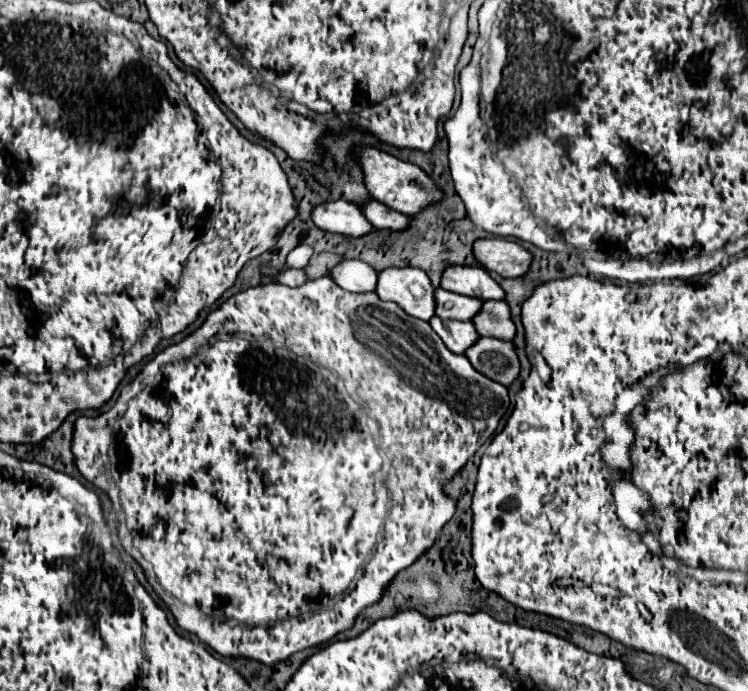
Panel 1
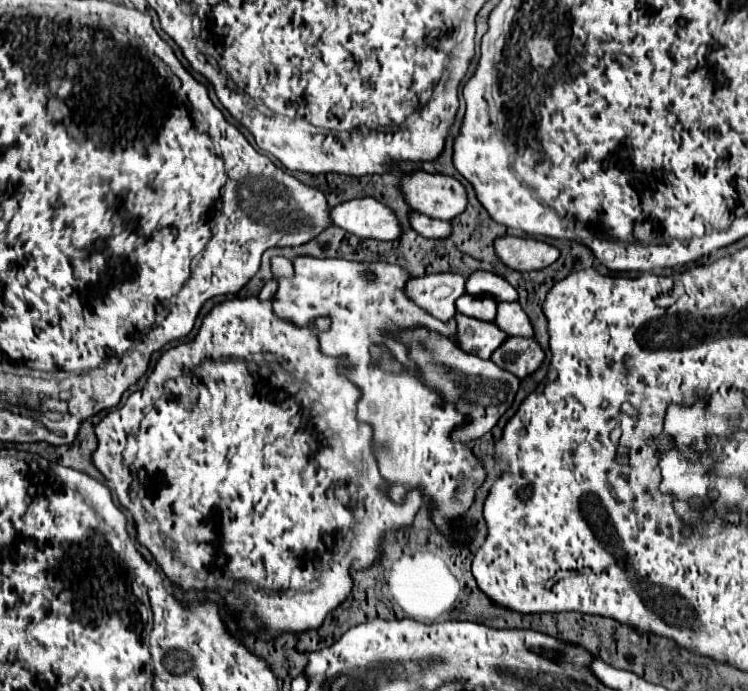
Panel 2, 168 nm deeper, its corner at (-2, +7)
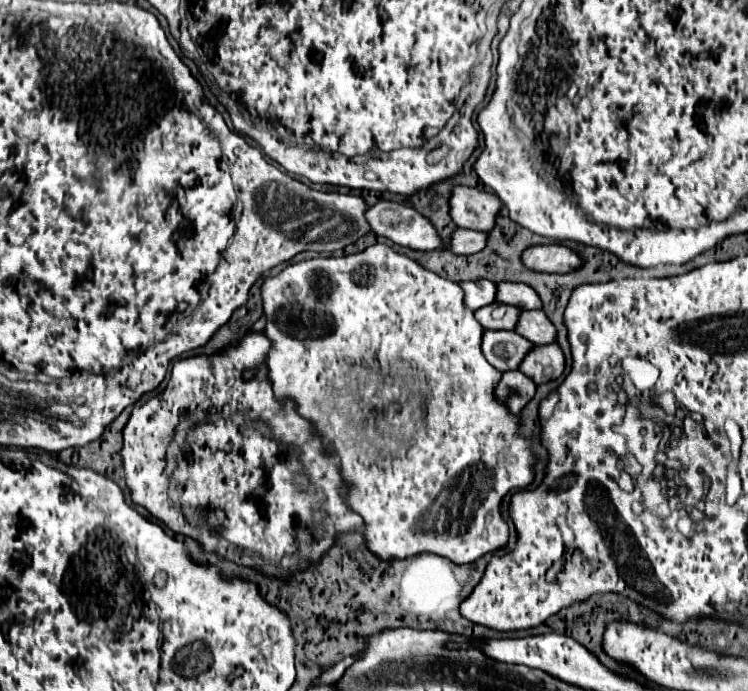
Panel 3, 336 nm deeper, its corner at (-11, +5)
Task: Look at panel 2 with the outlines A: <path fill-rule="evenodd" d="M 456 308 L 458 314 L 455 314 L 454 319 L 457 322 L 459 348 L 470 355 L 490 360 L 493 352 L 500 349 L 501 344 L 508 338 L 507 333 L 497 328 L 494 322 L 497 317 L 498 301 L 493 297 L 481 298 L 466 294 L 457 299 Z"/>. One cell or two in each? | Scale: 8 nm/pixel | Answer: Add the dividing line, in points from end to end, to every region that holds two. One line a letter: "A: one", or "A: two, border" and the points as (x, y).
A: two, border (458, 313), (460, 312), (478, 320), (493, 322)

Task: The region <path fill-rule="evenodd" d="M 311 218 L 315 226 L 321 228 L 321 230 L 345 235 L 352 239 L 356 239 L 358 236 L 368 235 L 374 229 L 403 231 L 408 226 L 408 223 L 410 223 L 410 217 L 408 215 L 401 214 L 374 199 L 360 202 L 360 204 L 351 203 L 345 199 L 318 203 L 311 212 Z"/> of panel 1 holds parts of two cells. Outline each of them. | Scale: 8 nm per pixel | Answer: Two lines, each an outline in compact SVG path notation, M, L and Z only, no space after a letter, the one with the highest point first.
M345 199L318 203L311 212L311 218L321 230L352 239L374 231L374 226L361 213L358 204Z
M374 199L360 202L358 207L368 222L374 226L374 229L403 231L408 226L408 223L410 223L410 217L408 215L401 214Z

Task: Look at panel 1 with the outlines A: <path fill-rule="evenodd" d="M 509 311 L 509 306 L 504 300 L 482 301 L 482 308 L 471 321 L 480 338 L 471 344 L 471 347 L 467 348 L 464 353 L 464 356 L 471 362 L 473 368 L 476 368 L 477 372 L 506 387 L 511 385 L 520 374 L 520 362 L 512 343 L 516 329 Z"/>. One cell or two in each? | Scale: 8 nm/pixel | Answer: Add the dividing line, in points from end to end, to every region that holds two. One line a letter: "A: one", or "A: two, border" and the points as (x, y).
A: two, border (480, 337), (491, 336), (511, 341)

